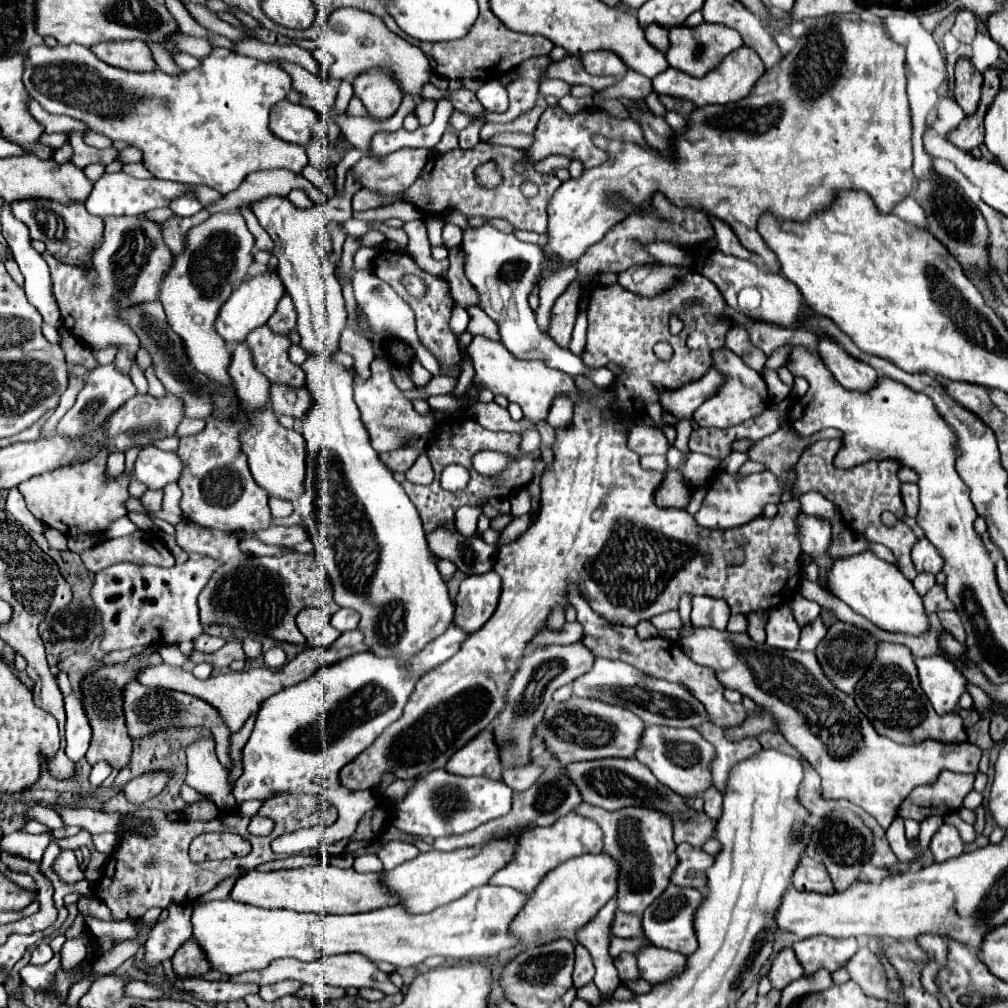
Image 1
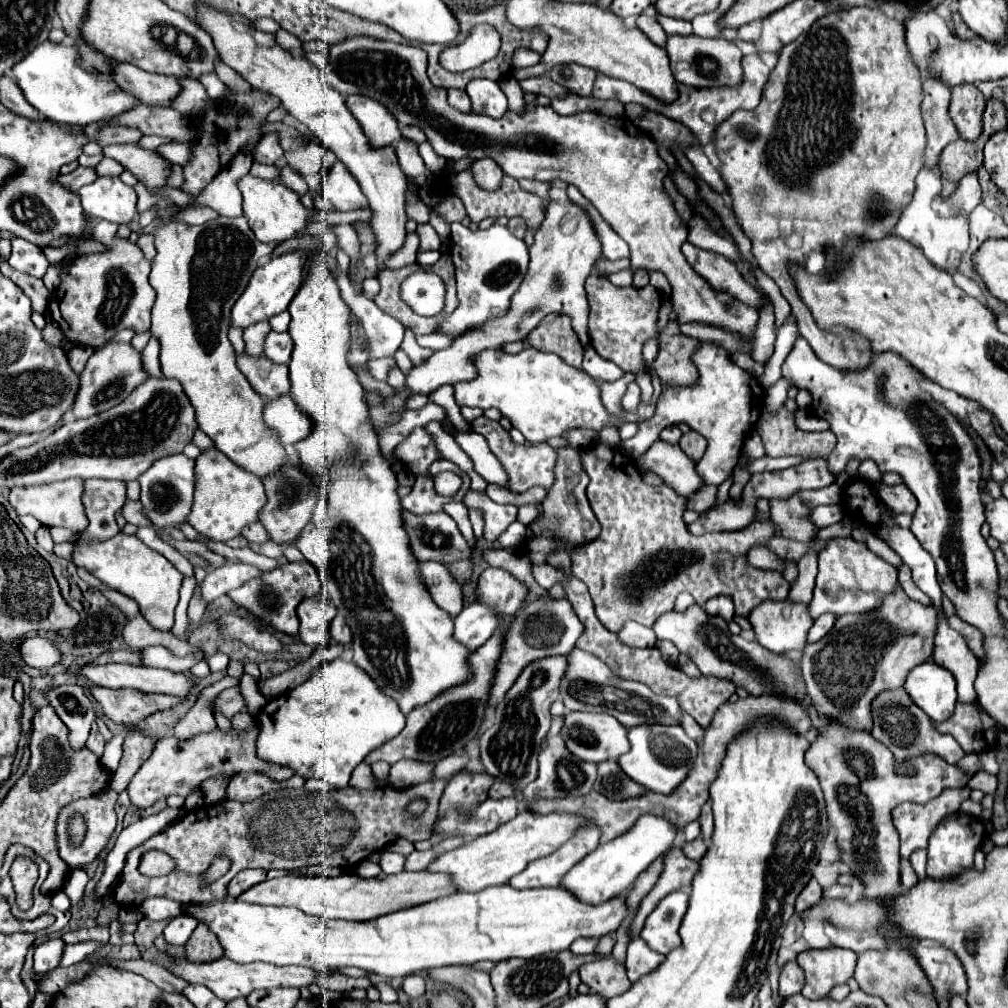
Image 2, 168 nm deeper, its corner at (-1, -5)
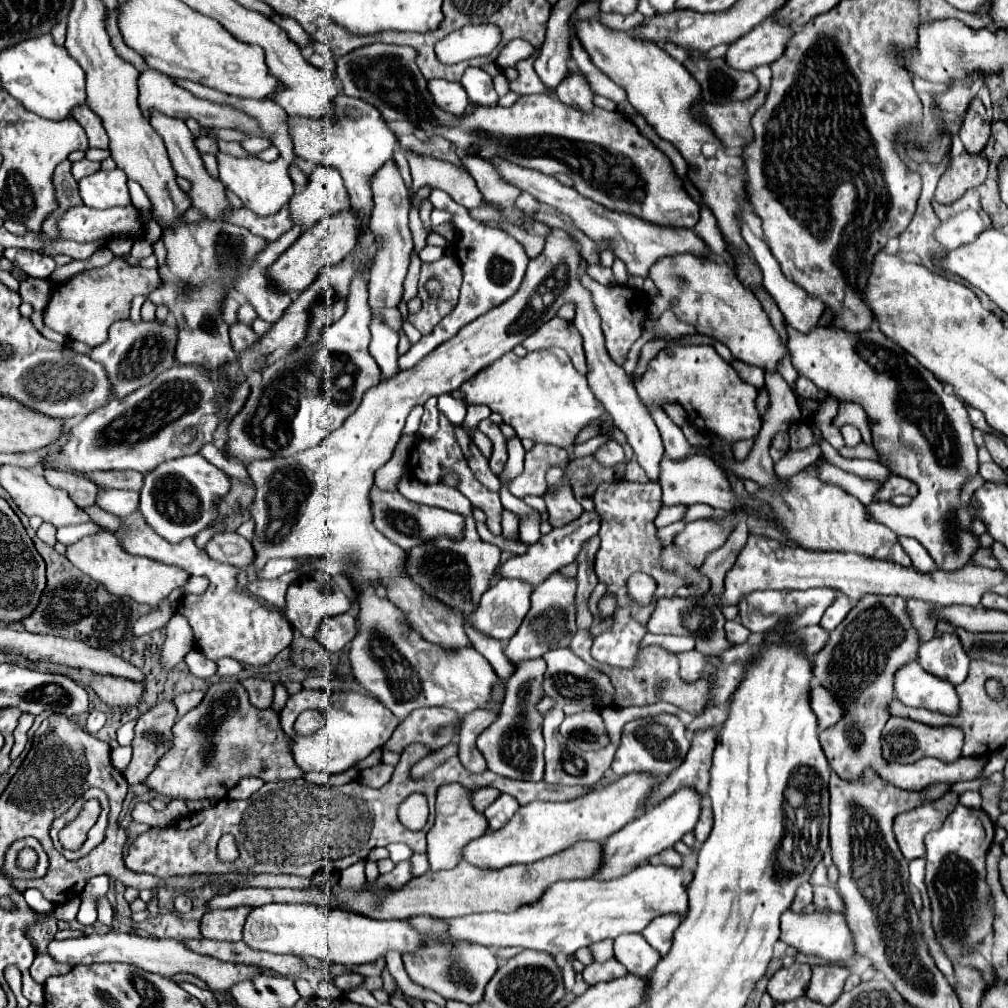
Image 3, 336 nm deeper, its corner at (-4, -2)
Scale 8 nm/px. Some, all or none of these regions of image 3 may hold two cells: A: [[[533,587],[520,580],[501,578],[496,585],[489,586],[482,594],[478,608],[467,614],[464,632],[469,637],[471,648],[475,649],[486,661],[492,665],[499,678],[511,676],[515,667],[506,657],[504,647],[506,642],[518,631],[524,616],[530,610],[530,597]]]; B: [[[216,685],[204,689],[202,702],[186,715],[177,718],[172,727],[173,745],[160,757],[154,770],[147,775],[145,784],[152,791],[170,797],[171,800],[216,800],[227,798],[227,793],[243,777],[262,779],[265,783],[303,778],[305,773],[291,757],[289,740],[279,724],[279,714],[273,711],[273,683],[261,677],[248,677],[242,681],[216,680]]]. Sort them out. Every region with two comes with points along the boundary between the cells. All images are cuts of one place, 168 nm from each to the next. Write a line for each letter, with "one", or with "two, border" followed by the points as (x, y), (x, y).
A: two, border (466, 623), (484, 635), (505, 642)
B: two, border (240, 681), (239, 683), (252, 705), (258, 708), (270, 708)

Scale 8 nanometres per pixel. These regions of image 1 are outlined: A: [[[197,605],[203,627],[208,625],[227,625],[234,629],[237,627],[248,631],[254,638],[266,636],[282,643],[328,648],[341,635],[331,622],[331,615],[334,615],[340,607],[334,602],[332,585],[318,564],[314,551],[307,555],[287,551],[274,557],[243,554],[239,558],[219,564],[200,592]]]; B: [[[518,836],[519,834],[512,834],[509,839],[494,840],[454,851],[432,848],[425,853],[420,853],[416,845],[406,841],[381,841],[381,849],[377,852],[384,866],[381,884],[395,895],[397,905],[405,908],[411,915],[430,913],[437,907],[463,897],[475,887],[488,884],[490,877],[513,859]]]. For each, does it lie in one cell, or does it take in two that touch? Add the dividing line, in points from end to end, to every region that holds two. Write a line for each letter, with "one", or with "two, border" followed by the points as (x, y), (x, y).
A: two, border (330, 616), (313, 606), (303, 608), (297, 614), (295, 624), (307, 644)
B: two, border (420, 853), (393, 868), (384, 870)

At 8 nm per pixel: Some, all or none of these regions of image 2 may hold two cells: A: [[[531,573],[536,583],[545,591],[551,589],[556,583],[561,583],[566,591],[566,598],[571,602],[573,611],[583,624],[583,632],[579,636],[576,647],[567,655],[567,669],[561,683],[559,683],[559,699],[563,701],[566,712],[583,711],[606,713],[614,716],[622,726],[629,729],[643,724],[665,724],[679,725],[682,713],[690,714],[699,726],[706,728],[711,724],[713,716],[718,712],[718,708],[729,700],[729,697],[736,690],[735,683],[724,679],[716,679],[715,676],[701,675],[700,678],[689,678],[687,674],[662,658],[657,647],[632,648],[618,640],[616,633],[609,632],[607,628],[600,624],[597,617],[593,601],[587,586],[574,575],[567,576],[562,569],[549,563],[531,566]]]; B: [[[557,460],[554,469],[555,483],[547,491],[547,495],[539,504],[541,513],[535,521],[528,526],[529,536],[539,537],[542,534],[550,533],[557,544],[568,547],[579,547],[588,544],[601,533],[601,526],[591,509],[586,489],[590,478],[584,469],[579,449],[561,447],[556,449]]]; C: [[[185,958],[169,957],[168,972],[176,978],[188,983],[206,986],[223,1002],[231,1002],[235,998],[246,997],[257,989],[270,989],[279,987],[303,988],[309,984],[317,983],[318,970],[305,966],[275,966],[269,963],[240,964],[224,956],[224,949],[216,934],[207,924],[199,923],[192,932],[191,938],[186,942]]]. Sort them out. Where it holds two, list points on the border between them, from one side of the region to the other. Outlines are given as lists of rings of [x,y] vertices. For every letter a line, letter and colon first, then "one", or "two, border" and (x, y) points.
A: two, border (576, 647), (598, 657), (617, 676), (640, 681), (653, 692), (673, 697), (683, 712)
B: one
C: two, border (223, 956), (203, 962), (197, 962), (185, 957)

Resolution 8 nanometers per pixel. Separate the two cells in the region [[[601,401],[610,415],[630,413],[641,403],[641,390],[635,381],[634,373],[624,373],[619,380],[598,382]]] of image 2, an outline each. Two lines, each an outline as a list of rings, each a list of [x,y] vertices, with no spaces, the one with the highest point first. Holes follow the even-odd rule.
[[[624,373],[619,380],[613,382],[598,382],[601,391],[601,401],[610,415],[616,416],[624,413],[622,409],[622,398],[627,385],[635,381],[634,373]]]
[[[636,381],[627,385],[626,391],[622,398],[622,409],[624,413],[634,412],[641,403],[641,390]]]

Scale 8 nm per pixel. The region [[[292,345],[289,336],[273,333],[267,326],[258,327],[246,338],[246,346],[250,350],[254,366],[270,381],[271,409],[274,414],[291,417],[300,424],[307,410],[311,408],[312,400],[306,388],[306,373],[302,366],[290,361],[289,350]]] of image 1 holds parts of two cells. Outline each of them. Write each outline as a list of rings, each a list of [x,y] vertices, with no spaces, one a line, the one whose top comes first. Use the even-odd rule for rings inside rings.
[[[267,326],[258,327],[246,338],[254,366],[270,384],[306,388],[306,373],[302,366],[290,361],[289,350],[292,345],[289,336],[273,333]]]
[[[271,384],[271,409],[274,410],[274,414],[291,417],[300,424],[311,406],[311,395],[307,388]]]

